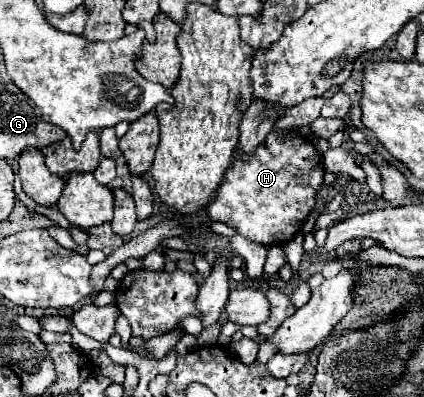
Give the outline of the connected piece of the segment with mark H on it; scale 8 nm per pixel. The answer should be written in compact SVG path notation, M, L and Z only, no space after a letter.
M289 130L269 132L265 144L261 144L253 156L237 158L233 166L227 170L225 182L219 186L217 200L209 206L209 220L219 220L231 226L237 234L245 236L251 242L261 246L283 246L287 244L303 226L303 220L311 214L315 206L315 190L323 182L323 158L321 154L307 142L305 138L289 138L281 140L281 134Z

